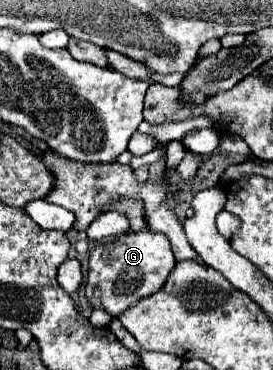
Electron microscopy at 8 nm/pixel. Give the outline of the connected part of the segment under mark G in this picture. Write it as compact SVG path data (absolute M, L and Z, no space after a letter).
M149 229L131 235L125 233L113 241L99 245L89 255L91 257L85 295L93 307L105 309L111 317L117 317L119 311L125 311L131 303L137 303L141 297L147 297L163 287L169 271L175 267L169 239Z

